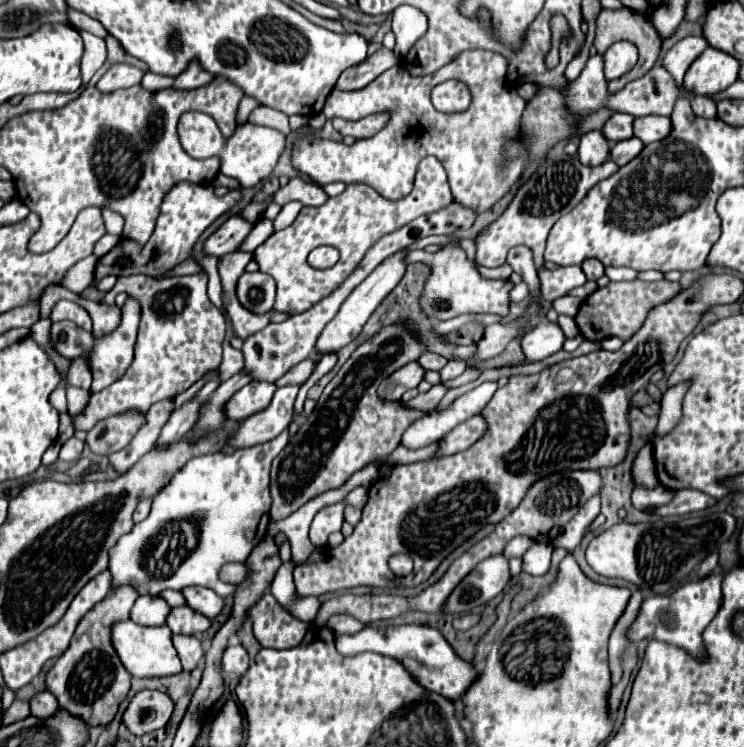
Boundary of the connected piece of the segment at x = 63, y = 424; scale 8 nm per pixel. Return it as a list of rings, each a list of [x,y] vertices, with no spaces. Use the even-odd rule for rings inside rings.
[[[60,414],[60,436],[58,440],[60,442],[66,442],[74,436],[74,428],[72,428],[72,420],[70,420],[70,414]]]

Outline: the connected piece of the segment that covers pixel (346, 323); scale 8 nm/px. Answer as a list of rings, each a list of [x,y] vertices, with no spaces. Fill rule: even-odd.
[[[396,252],[392,254],[390,258],[386,258],[382,264],[378,264],[374,268],[374,272],[362,282],[358,284],[352,294],[344,300],[344,304],[340,306],[338,314],[326,324],[326,328],[322,330],[318,342],[316,342],[316,352],[318,354],[324,354],[324,352],[338,352],[340,348],[344,348],[346,344],[350,344],[360,332],[362,332],[362,326],[366,324],[366,320],[370,318],[370,314],[378,308],[378,304],[392,292],[392,288],[402,280],[404,276],[404,270],[406,270],[406,264],[404,264],[404,254],[406,252]]]

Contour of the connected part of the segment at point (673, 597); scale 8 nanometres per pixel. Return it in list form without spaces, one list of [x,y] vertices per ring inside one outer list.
[[[716,570],[700,580],[690,580],[688,584],[682,584],[670,596],[646,598],[640,608],[640,616],[636,618],[636,622],[632,624],[632,628],[628,632],[628,638],[632,642],[656,638],[656,640],[680,646],[686,652],[690,652],[692,656],[702,656],[704,654],[702,632],[712,622],[712,618],[716,616],[716,612],[720,608],[722,580],[724,580],[724,574],[720,570]]]

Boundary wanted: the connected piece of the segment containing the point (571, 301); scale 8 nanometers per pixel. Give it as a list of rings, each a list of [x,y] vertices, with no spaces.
[[[562,296],[562,298],[558,298],[556,302],[552,302],[552,308],[554,308],[558,314],[566,314],[566,316],[574,318],[576,312],[578,312],[578,308],[580,308],[580,302],[582,302],[580,298]]]

